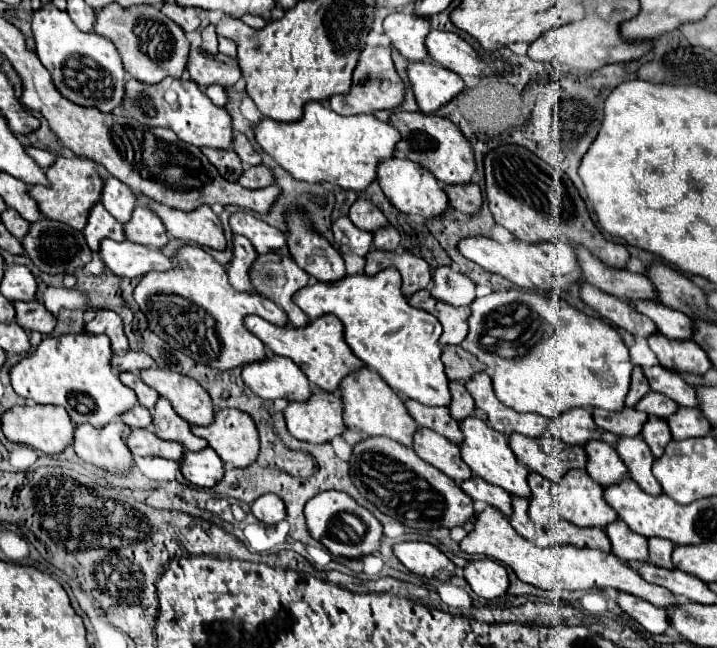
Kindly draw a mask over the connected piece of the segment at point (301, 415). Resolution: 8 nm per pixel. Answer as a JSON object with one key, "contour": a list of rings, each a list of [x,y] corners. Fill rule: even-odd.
{"contour":[[[315,389],[307,403],[289,403],[285,409],[287,429],[305,443],[329,443],[343,435],[343,399],[341,395]]]}

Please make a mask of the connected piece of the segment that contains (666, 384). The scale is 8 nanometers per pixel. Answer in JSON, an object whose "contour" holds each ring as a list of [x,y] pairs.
{"contour":[[[661,365],[645,367],[643,373],[649,379],[651,391],[667,395],[669,399],[673,399],[681,407],[699,407],[699,399],[697,399],[695,389],[689,383],[685,383],[685,379],[679,377],[679,373],[671,373]]]}

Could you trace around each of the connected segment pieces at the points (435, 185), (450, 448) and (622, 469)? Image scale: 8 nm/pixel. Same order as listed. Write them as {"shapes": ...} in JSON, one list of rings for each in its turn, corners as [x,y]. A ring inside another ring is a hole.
{"shapes":[[[[389,159],[387,163],[379,165],[379,185],[387,199],[407,215],[421,215],[423,219],[435,219],[441,217],[449,209],[449,199],[443,191],[443,185],[427,173],[419,163],[407,161],[407,159]]],[[[419,429],[415,433],[413,449],[423,461],[449,475],[455,483],[463,483],[473,477],[473,471],[467,467],[467,463],[463,463],[459,455],[459,447],[435,431]]],[[[589,441],[585,445],[585,451],[589,457],[587,473],[601,487],[617,485],[619,481],[623,481],[627,477],[627,467],[611,445],[607,445],[603,441]]]]}

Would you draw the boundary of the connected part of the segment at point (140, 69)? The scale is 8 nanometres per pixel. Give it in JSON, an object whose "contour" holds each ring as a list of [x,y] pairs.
{"contour":[[[113,3],[107,5],[105,9],[95,11],[95,15],[97,15],[95,33],[113,41],[113,45],[121,53],[127,73],[133,75],[137,81],[155,85],[165,77],[181,79],[187,67],[189,41],[187,35],[181,31],[181,27],[171,19],[167,19],[161,11],[157,11],[151,5],[137,5],[137,7],[123,9]]]}

